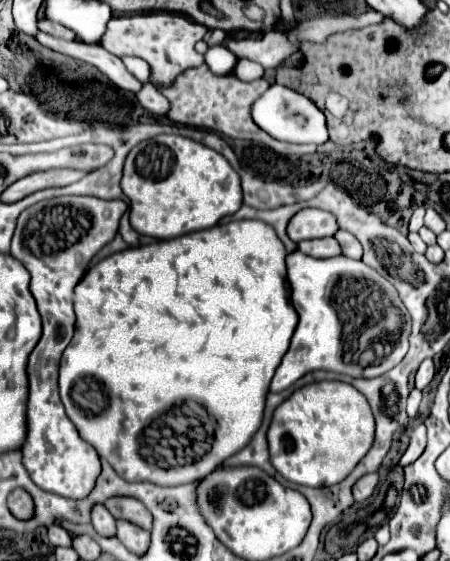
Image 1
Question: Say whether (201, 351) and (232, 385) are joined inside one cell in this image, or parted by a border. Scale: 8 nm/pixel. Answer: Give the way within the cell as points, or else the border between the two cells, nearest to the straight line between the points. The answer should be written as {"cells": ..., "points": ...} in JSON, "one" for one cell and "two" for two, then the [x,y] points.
{"cells":"one","points":[[217,366]]}

